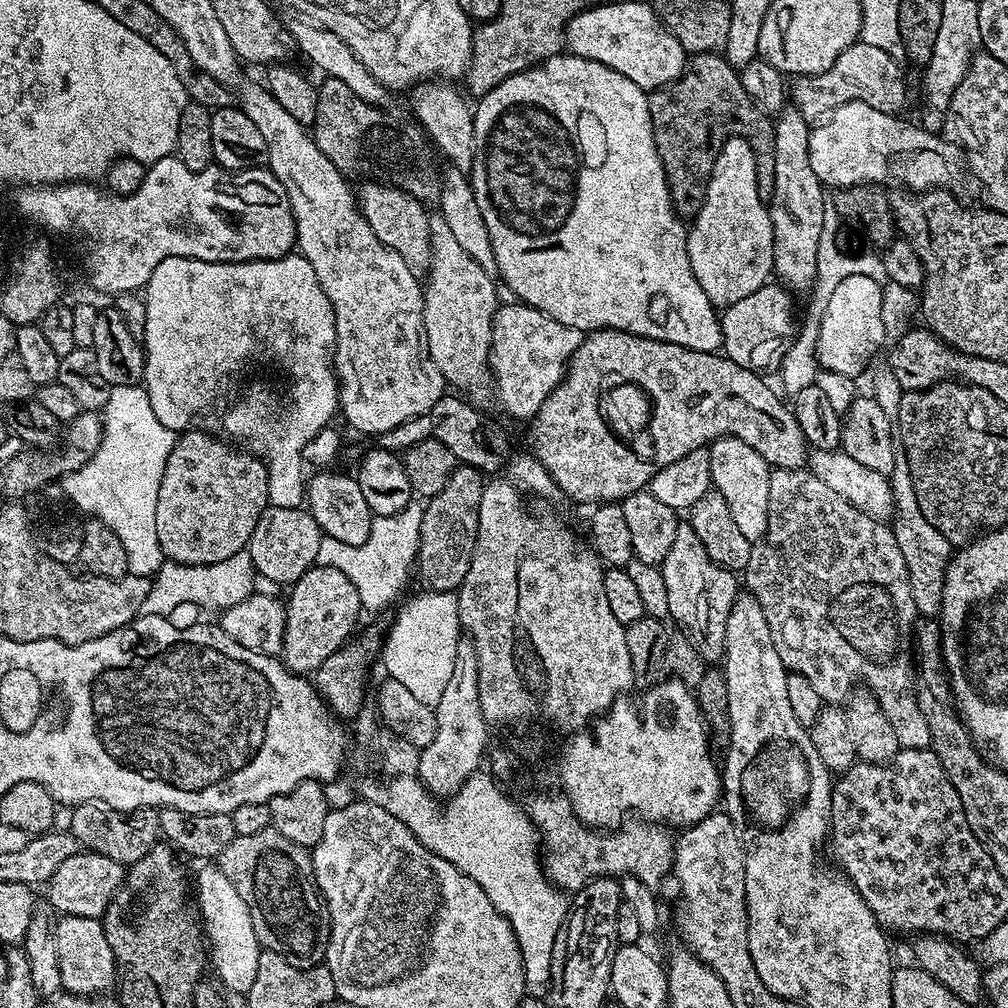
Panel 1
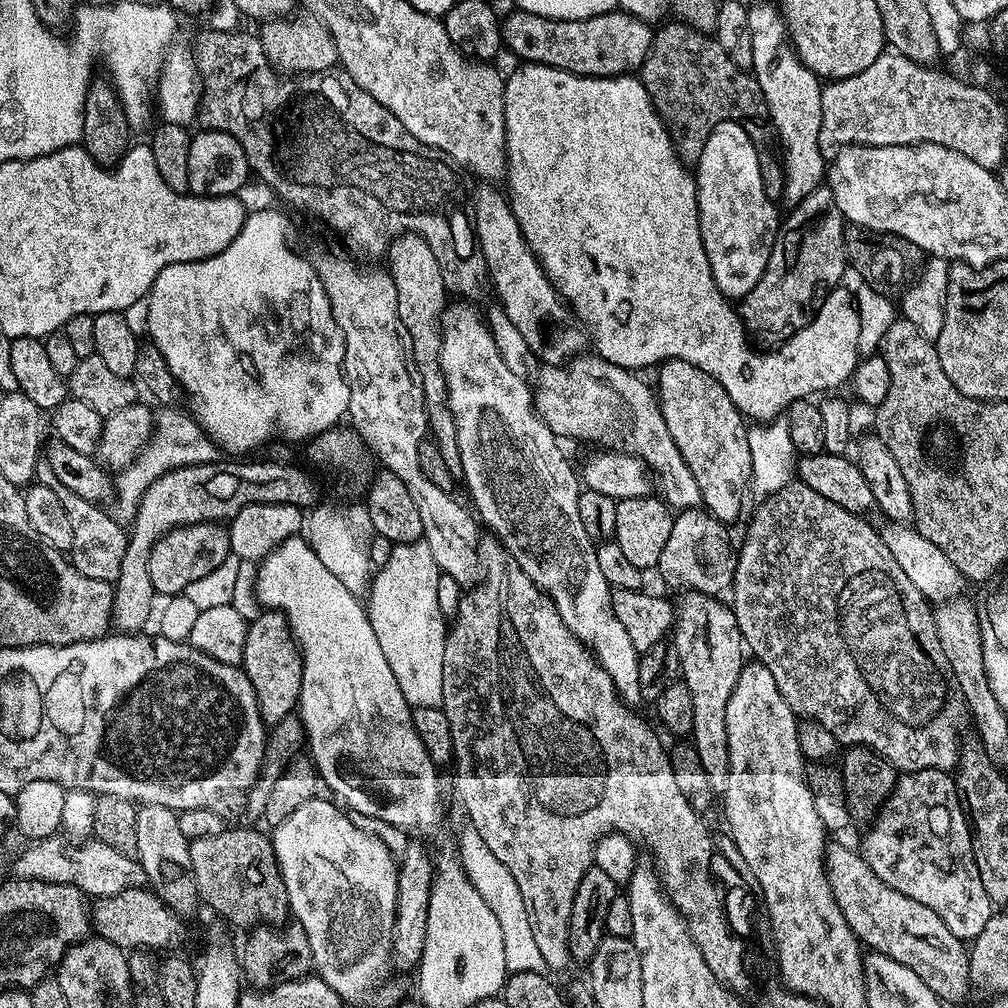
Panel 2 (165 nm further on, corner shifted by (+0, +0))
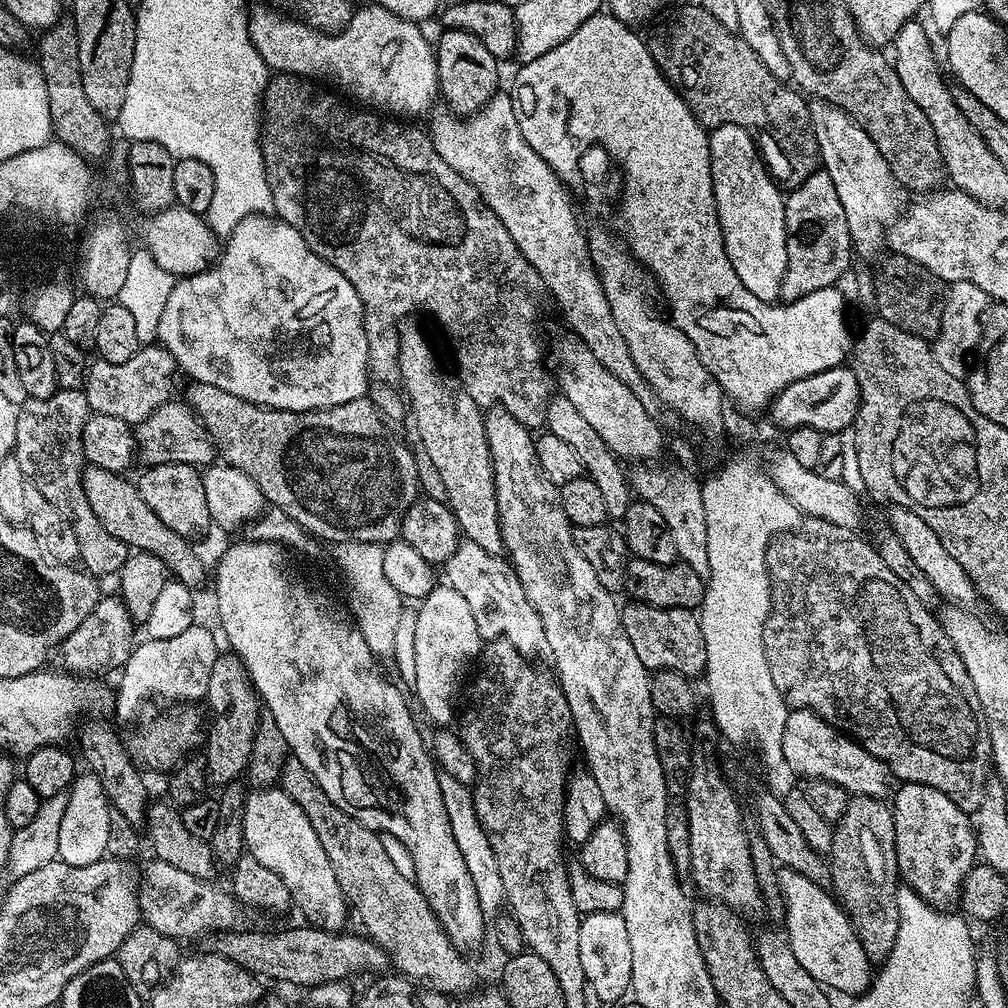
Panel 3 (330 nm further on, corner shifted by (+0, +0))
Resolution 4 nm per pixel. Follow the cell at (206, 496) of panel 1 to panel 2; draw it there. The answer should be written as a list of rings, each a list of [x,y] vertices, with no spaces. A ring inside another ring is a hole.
[[[219,523],[187,524],[185,528],[175,528],[173,532],[166,533],[152,548],[148,555],[148,577],[161,597],[179,596],[192,582],[220,566],[229,554],[228,534]]]

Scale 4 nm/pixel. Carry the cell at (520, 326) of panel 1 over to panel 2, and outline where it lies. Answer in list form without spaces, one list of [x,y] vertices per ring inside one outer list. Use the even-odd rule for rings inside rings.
[[[581,354],[569,359],[566,366],[547,369],[544,381],[534,392],[536,413],[558,438],[573,436],[576,440],[589,440],[602,444],[605,449],[623,450],[639,457],[643,467],[656,475],[660,483],[659,495],[673,510],[701,507],[698,482],[690,474],[690,466],[678,454],[670,430],[666,430],[666,418],[660,409],[655,391],[639,380],[635,371],[619,368],[595,354]]]

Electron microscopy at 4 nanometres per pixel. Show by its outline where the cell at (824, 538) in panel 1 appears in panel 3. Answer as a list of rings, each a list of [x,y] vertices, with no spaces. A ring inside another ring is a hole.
[[[809,516],[801,519],[797,528],[791,532],[784,532],[775,536],[768,543],[766,550],[766,566],[768,567],[768,581],[772,584],[772,605],[768,611],[768,617],[764,623],[764,649],[766,650],[766,662],[770,666],[770,674],[774,678],[774,686],[782,694],[782,698],[788,703],[789,709],[808,708],[814,714],[818,714],[828,724],[835,724],[845,736],[852,737],[856,743],[862,745],[874,758],[878,758],[888,767],[889,772],[897,781],[906,784],[921,784],[942,790],[954,806],[958,806],[963,812],[974,814],[982,806],[984,788],[990,779],[992,765],[992,747],[986,730],[986,718],[982,714],[982,706],[978,702],[978,694],[974,691],[974,682],[970,682],[970,674],[966,674],[966,666],[962,664],[962,658],[958,650],[950,642],[950,638],[944,632],[939,619],[914,598],[910,586],[902,582],[882,562],[882,558],[876,552],[871,543],[868,544],[860,537],[859,531],[834,526],[834,522],[826,522],[822,518]]]

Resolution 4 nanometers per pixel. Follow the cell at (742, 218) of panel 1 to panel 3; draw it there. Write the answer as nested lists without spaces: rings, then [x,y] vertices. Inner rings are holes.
[[[723,124],[711,129],[708,145],[712,159],[714,202],[730,266],[734,266],[734,274],[738,274],[742,286],[746,286],[754,298],[779,301],[788,257],[785,193],[765,168],[754,137],[742,126]]]

